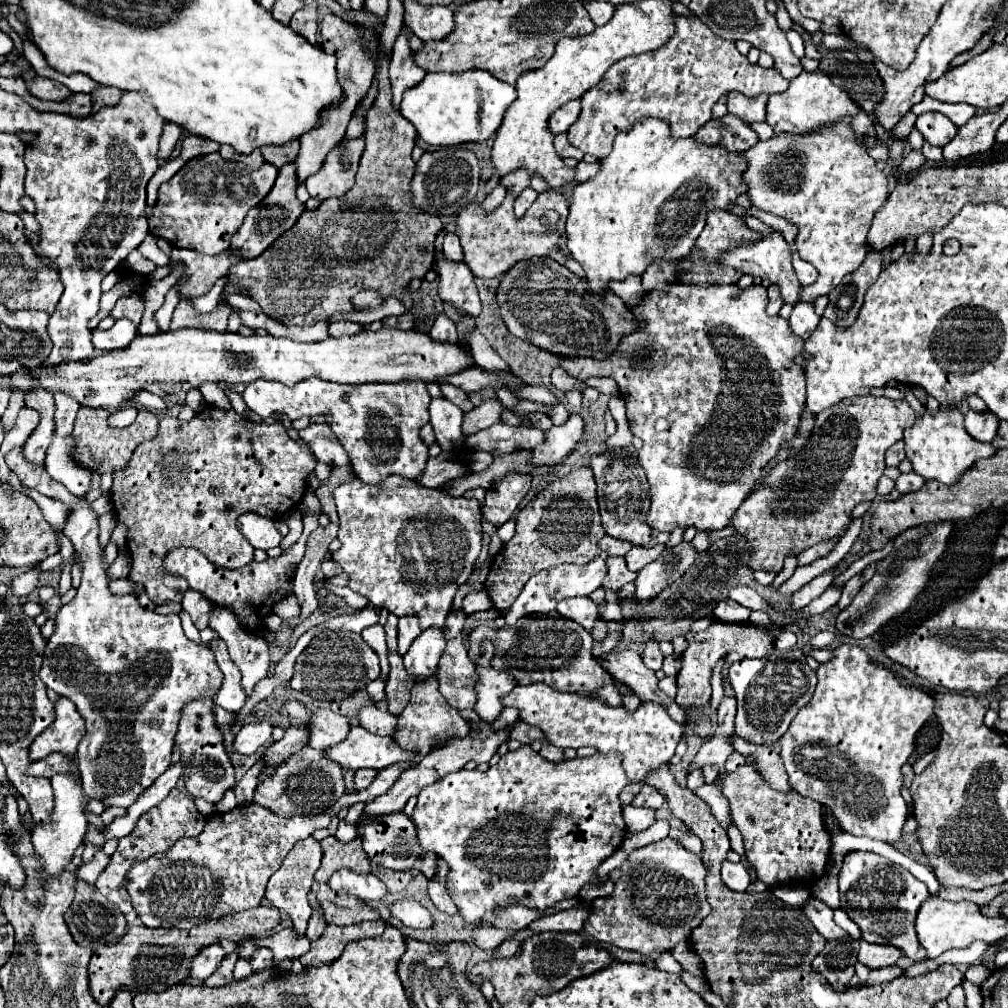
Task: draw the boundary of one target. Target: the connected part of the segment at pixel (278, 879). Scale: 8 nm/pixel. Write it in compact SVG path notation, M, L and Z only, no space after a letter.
M308 837L308 839L298 841L294 845L294 849L286 855L282 867L270 877L268 887L266 887L268 901L276 909L286 911L292 917L292 923L294 923L294 927L296 927L296 931L300 935L306 933L306 925L308 925L308 919L312 915L312 909L310 909L310 903L308 903L308 891L310 891L310 885L312 885L312 877L314 877L316 869L320 867L320 859L322 859L320 843L314 837Z

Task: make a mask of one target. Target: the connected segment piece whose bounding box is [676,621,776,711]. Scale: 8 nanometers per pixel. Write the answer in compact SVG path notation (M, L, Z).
M714 621L706 631L700 633L688 633L686 635L688 641L688 649L682 653L682 669L678 673L678 695L676 695L676 703L680 707L684 707L684 711L696 711L700 707L704 707L710 699L712 687L710 687L710 679L712 679L712 671L716 667L716 663L736 651L742 657L768 657L774 653L774 635L760 625L752 625L752 623L724 623L724 621Z

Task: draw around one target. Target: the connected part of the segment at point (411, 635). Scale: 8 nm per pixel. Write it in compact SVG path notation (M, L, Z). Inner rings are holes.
M416 615L400 617L398 621L398 653L404 655L410 647L410 643L420 635L420 621Z

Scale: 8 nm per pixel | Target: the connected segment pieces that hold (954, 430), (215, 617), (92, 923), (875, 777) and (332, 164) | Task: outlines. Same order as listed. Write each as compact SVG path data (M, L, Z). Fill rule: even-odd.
M940 407L934 415L926 409L916 423L904 431L906 457L914 465L914 471L924 479L936 479L946 485L958 481L958 477L972 467L978 459L996 453L992 443L980 443L964 431L964 413L958 407Z
M214 607L210 627L226 641L230 659L242 673L242 687L246 695L252 695L256 683L267 676L271 664L267 641L242 629L230 609Z
M84 881L76 883L76 901L70 907L70 911L64 915L66 925L74 937L74 941L82 947L100 947L100 945L108 945L108 943L116 943L124 933L126 933L126 919L124 915L108 901L104 899L104 895L100 895L100 891Z
M838 645L832 649L832 659L816 669L818 683L808 707L800 709L790 729L778 739L780 757L788 773L788 783L800 795L818 801L832 809L840 827L856 837L870 837L888 845L902 841L906 821L906 801L900 795L900 767L914 751L914 737L934 713L934 699L918 687L902 685L892 671L872 663L868 653L858 645ZM798 739L818 739L816 743L798 745Z
M364 135L356 139L342 139L342 143L328 153L328 159L324 159L324 167L304 181L308 193L322 201L344 195L354 185L362 151Z

